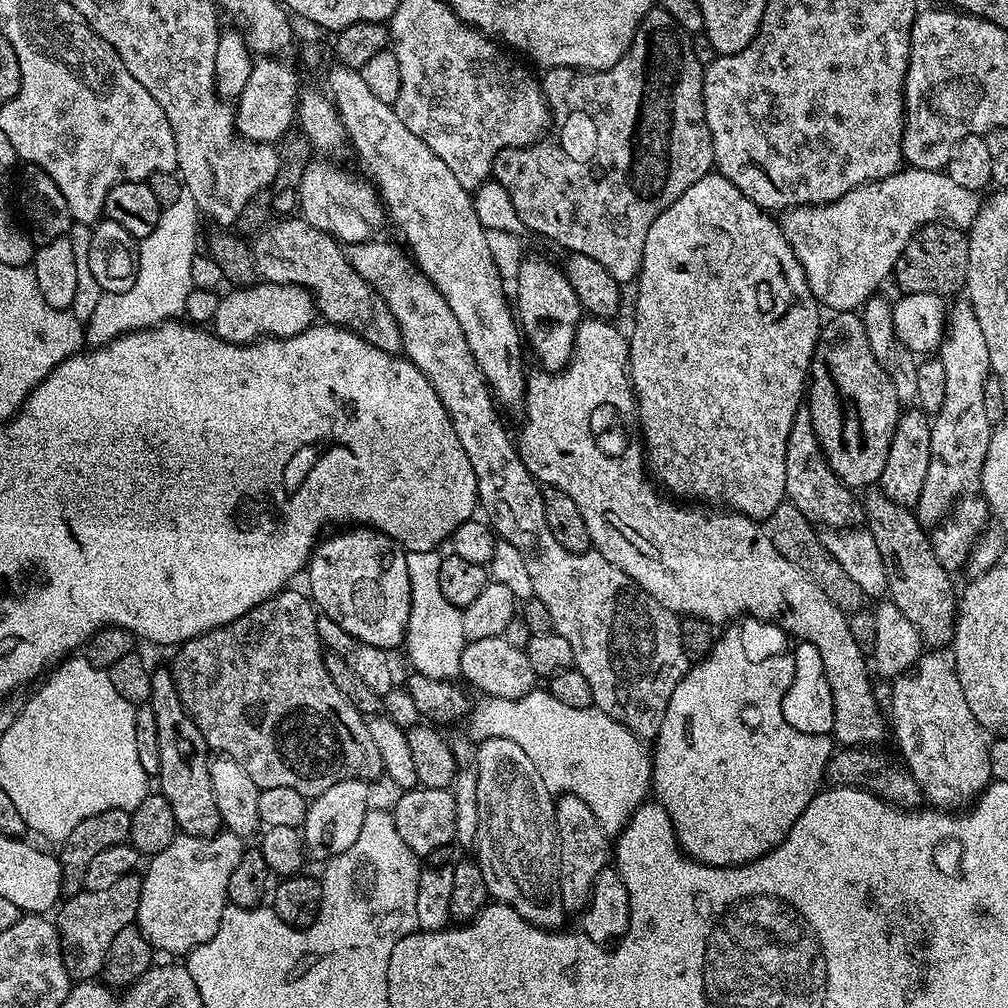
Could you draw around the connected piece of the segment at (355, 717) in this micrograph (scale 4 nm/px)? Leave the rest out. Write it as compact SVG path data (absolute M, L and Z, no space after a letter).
M292 586L285 587L263 600L261 604L255 604L249 612L242 614L234 622L223 624L220 628L211 628L201 636L196 636L179 645L175 649L176 658L173 664L170 664L170 671L175 680L175 689L178 690L178 698L182 698L182 706L188 711L188 716L194 722L194 726L202 730L202 738L208 743L209 748L214 744L220 744L220 750L228 748L228 752L232 752L230 759L236 756L234 762L238 762L238 766L242 766L242 770L246 770L246 774L254 778L257 788L290 787L307 800L313 800L340 780L355 778L372 782L376 775L379 777L383 773L384 767L382 754L378 754L378 746L374 746L374 738L370 738L368 720L342 696L341 691L331 681L330 674L327 673L324 665L325 651L322 649L320 635L316 629L318 612L311 599L303 591L301 592L295 592Z

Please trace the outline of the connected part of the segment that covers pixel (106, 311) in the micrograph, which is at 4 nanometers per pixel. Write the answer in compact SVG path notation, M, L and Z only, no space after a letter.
M181 187L177 201L161 209L154 231L139 241L139 268L134 286L128 292L114 294L101 293L86 316L84 337L89 347L100 347L128 332L156 327L165 320L179 319L184 316L186 301L194 288L192 284L192 262L198 254L198 222L202 217L194 194Z

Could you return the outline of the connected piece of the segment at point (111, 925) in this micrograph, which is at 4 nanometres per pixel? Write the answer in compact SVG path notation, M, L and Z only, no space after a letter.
M136 874L123 876L102 890L80 891L59 905L54 923L60 935L62 962L73 981L92 982L103 973L110 942L114 942L118 930L131 928L136 923L138 898L142 894L140 881L141 877Z

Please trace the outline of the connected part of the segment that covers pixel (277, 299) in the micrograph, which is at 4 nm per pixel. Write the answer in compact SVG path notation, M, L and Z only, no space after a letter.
M257 282L228 291L232 292L220 296L211 327L215 335L231 344L254 344L265 338L285 340L302 334L314 323L314 297L307 288L296 284Z

